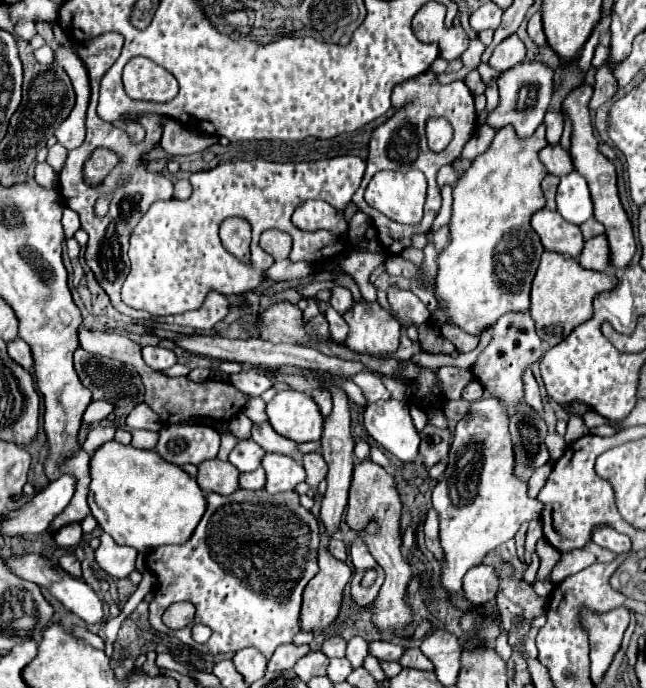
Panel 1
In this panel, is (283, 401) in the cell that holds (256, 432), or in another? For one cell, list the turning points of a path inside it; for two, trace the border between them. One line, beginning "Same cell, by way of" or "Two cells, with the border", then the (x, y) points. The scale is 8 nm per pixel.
Two cells, with the border (268, 421), (279, 435), (283, 435), (283, 437), (287, 437), (287, 439), (291, 439), (291, 441), (298, 444)

